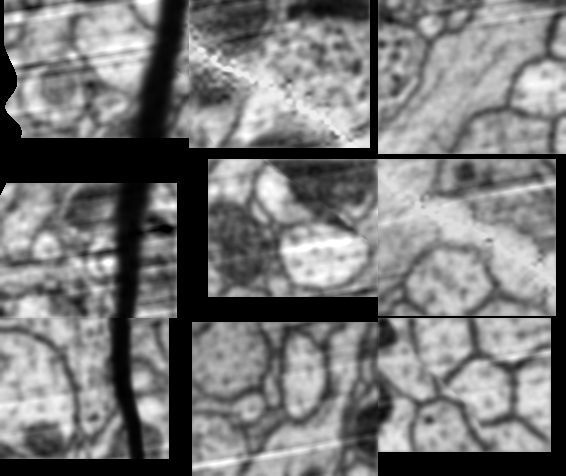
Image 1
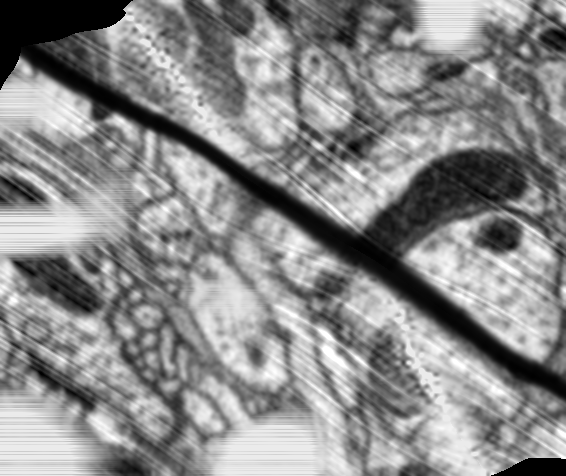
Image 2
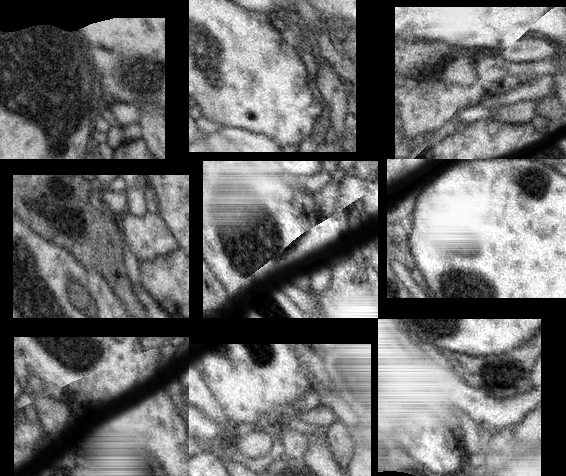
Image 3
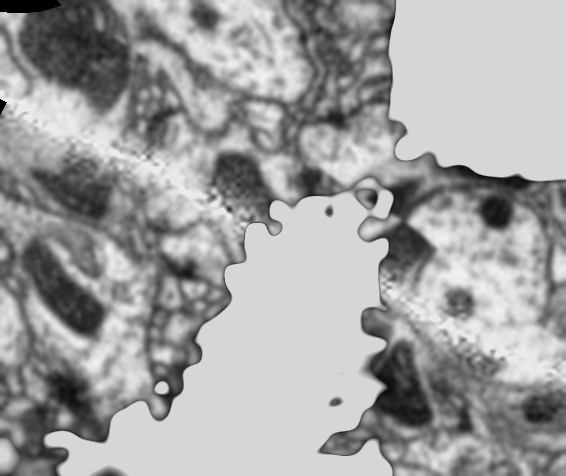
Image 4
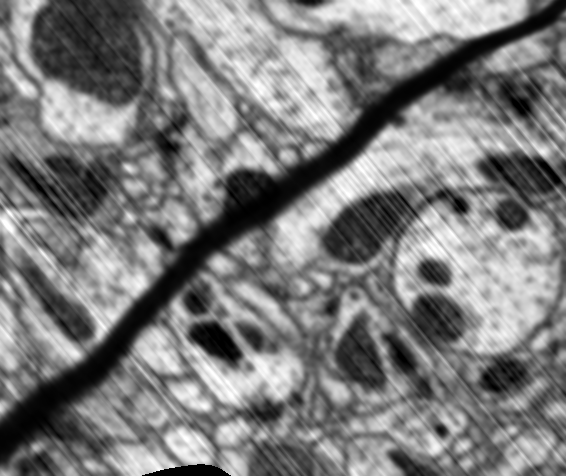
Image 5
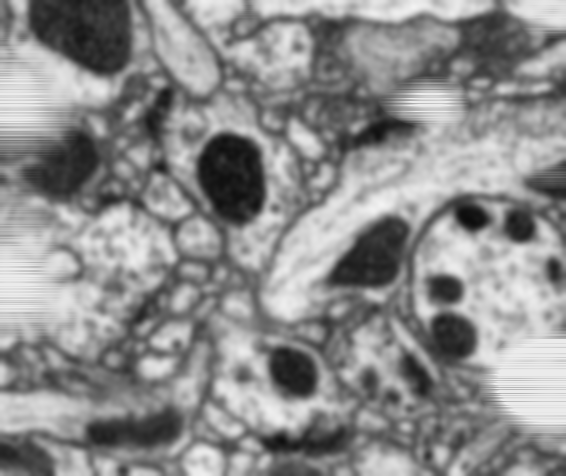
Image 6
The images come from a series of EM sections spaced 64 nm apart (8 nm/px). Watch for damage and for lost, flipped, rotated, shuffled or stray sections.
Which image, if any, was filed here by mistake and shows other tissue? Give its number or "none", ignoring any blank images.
1

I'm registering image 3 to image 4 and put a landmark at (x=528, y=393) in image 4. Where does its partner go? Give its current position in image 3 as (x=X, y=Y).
(x=481, y=360)

